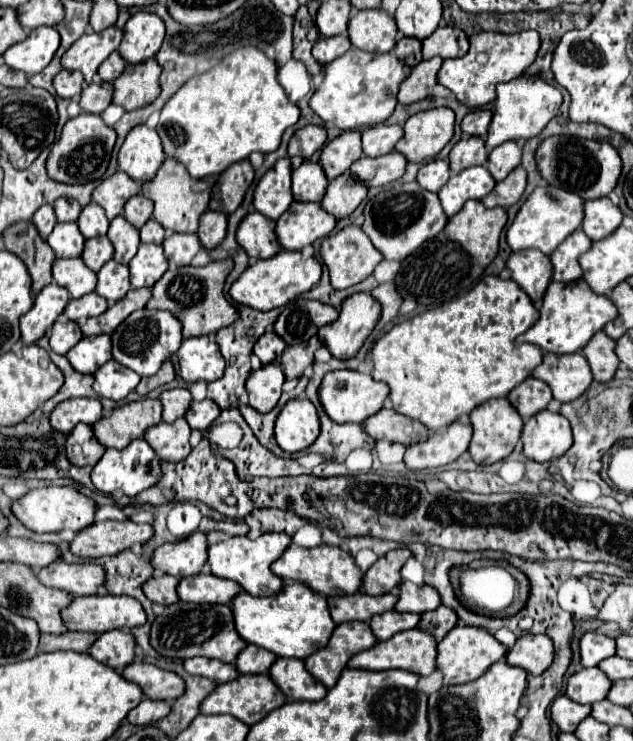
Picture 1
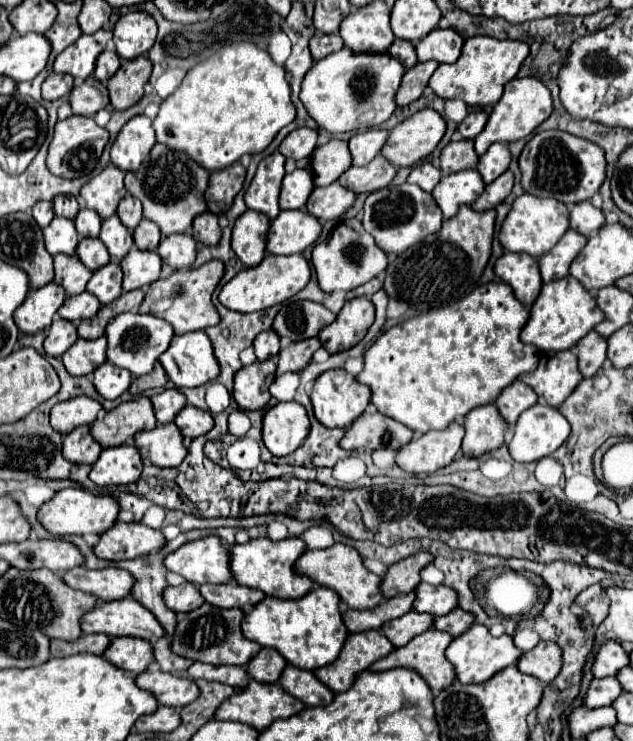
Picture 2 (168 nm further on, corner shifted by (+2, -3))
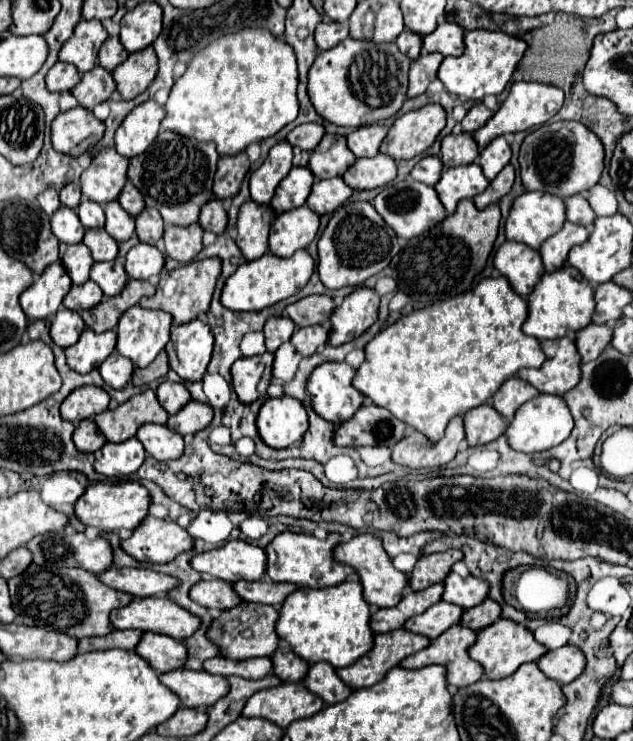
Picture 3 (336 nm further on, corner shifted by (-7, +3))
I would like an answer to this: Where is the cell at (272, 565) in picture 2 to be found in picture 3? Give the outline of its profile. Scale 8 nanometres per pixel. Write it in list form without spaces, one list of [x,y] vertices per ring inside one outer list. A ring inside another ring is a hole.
[[[293,531],[279,533],[265,547],[267,577],[279,583],[293,583],[297,587],[307,587],[307,589],[323,589],[329,585],[337,585],[353,575],[351,567],[333,561],[333,547],[339,543],[341,543],[339,533],[329,533],[327,539],[317,539],[315,535],[293,533]]]

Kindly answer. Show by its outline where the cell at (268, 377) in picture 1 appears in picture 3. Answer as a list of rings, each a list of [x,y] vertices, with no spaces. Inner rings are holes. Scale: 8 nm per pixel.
[[[261,353],[255,357],[241,357],[233,363],[233,389],[241,403],[253,403],[267,395],[273,369],[273,353]]]

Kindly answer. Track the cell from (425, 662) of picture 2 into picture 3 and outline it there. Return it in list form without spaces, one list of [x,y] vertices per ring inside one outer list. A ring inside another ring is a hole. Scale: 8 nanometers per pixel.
[[[457,623],[433,639],[429,647],[405,657],[399,667],[419,669],[437,663],[445,667],[449,685],[467,687],[481,679],[481,665],[467,655],[467,647],[471,647],[471,643],[475,643],[475,631]]]

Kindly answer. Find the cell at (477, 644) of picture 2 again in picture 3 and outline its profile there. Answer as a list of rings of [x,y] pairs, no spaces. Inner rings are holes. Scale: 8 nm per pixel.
[[[497,619],[485,629],[479,629],[475,643],[469,647],[469,657],[475,659],[483,667],[483,677],[485,679],[501,679],[517,671],[521,663],[527,661],[537,661],[547,649],[533,639],[533,633],[525,629],[519,623],[513,623],[509,619]]]

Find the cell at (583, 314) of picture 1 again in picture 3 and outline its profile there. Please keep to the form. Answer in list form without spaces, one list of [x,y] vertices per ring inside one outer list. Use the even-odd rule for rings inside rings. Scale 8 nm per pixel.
[[[565,263],[561,269],[553,273],[545,273],[539,281],[539,287],[529,297],[529,317],[523,323],[523,333],[531,335],[539,341],[543,339],[561,339],[567,333],[575,333],[591,323],[593,311],[595,311],[595,299],[593,299],[593,287],[587,283],[575,267]]]

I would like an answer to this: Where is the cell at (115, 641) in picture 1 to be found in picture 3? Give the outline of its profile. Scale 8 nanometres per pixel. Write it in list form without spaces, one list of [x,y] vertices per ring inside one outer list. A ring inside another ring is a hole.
[[[143,633],[135,647],[135,653],[151,663],[157,673],[179,669],[187,659],[183,643],[161,633]]]

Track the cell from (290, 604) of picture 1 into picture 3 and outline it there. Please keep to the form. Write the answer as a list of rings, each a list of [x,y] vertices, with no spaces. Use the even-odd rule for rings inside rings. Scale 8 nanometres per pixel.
[[[355,579],[327,589],[293,591],[279,609],[275,631],[279,639],[285,639],[307,663],[327,661],[337,669],[357,661],[373,645],[373,633],[369,629],[369,605],[363,601],[361,583]]]

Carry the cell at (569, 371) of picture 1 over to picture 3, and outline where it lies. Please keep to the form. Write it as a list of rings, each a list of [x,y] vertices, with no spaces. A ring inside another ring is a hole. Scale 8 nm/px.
[[[563,337],[555,341],[541,341],[541,347],[547,355],[545,363],[539,369],[519,371],[519,377],[537,387],[539,393],[565,395],[581,379],[581,357],[575,349],[575,341]]]

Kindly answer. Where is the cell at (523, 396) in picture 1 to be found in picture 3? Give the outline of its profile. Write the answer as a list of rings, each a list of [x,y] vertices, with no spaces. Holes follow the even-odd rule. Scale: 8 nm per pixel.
[[[511,377],[511,379],[507,379],[507,381],[503,383],[503,387],[499,387],[499,391],[493,395],[493,407],[495,407],[507,421],[511,421],[511,419],[515,417],[515,411],[517,411],[523,403],[535,399],[537,395],[539,395],[539,391],[537,391],[533,385],[525,383],[525,381],[519,379],[519,377]]]

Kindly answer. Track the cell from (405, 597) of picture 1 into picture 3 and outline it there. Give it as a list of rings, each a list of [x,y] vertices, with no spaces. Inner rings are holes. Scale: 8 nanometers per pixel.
[[[449,573],[447,579],[443,581],[445,591],[443,591],[443,601],[459,605],[461,609],[469,609],[479,605],[485,595],[487,595],[487,581],[475,579],[475,577],[459,577],[455,573]]]

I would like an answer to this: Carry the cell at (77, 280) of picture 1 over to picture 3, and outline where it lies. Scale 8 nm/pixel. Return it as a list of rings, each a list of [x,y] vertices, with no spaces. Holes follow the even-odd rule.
[[[61,243],[59,255],[61,255],[61,265],[67,269],[67,273],[75,285],[83,285],[85,281],[89,281],[89,271],[91,271],[93,259],[91,259],[89,249],[83,243],[79,243],[79,245]]]

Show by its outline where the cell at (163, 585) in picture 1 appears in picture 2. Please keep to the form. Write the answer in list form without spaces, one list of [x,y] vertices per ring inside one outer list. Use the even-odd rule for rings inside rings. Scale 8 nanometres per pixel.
[[[182,583],[178,587],[168,587],[164,593],[164,601],[176,613],[188,613],[190,609],[198,609],[204,603],[204,597],[198,593],[194,583]]]

